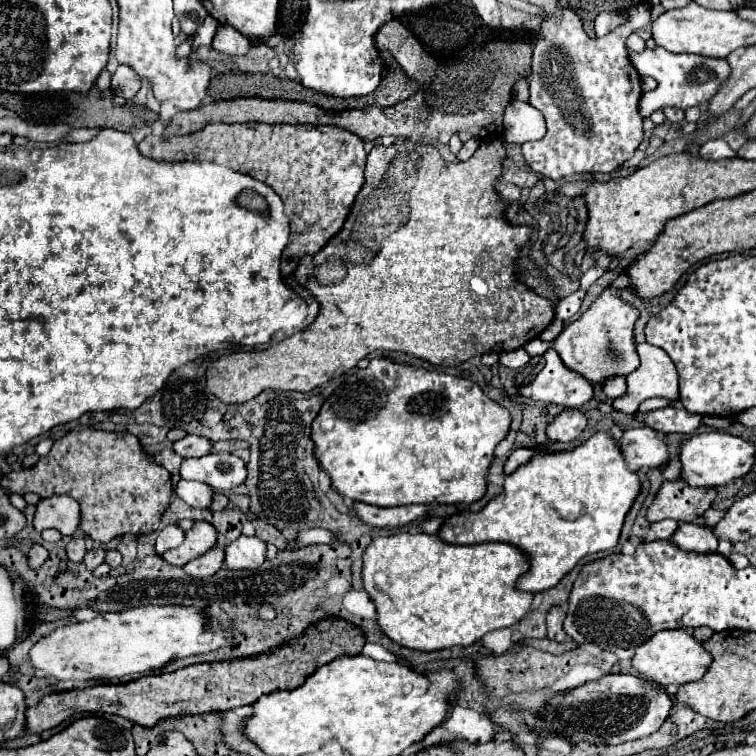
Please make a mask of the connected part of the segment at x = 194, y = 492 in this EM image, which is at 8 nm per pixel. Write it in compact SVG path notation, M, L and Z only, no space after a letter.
M179 480L179 484L175 486L175 492L189 506L201 508L201 510L209 510L215 496L215 490L211 490L211 486L203 482L191 482L191 480Z

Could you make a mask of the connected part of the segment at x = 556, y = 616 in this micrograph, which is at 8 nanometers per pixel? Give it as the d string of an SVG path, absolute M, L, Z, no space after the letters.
M553 606L547 612L547 638L557 640L557 642L567 640L567 634L563 632L563 618L565 618L563 606Z

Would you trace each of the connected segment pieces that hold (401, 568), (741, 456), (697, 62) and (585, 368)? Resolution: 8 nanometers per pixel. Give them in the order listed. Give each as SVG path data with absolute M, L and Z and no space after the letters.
M431 534L377 536L363 552L363 588L377 608L379 628L397 644L411 650L443 650L471 646L487 632L513 626L531 612L533 594L515 590L515 580L527 570L527 556L509 544L455 546Z
M703 432L703 434L693 434L687 440L679 442L679 460L681 460L681 474L683 482L687 486L723 486L733 478L745 476L755 458L755 446L745 442L739 436L727 434L727 432Z
M655 46L653 50L643 50L641 54L631 54L631 64L639 74L647 74L655 78L657 88L651 92L643 92L639 98L639 114L649 118L655 110L663 110L667 106L687 110L691 106L701 106L709 102L721 84L729 78L729 62L725 58L707 58L697 54L673 54L665 48Z
M605 288L603 294L589 306L589 310L583 312L577 320L573 320L555 340L545 342L537 337L525 344L523 348L532 357L540 356L548 349L553 349L569 370L581 374L593 386L599 386L613 376L627 376L639 366L639 356L633 338L633 326L637 318L639 318L637 308L623 302L619 294L613 292L611 288Z

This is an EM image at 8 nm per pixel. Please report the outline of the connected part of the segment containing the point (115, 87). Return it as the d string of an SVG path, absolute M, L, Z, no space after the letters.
M119 66L113 74L113 82L111 82L111 90L125 98L126 103L131 103L135 94L141 88L141 78L139 74L135 74L129 66Z

